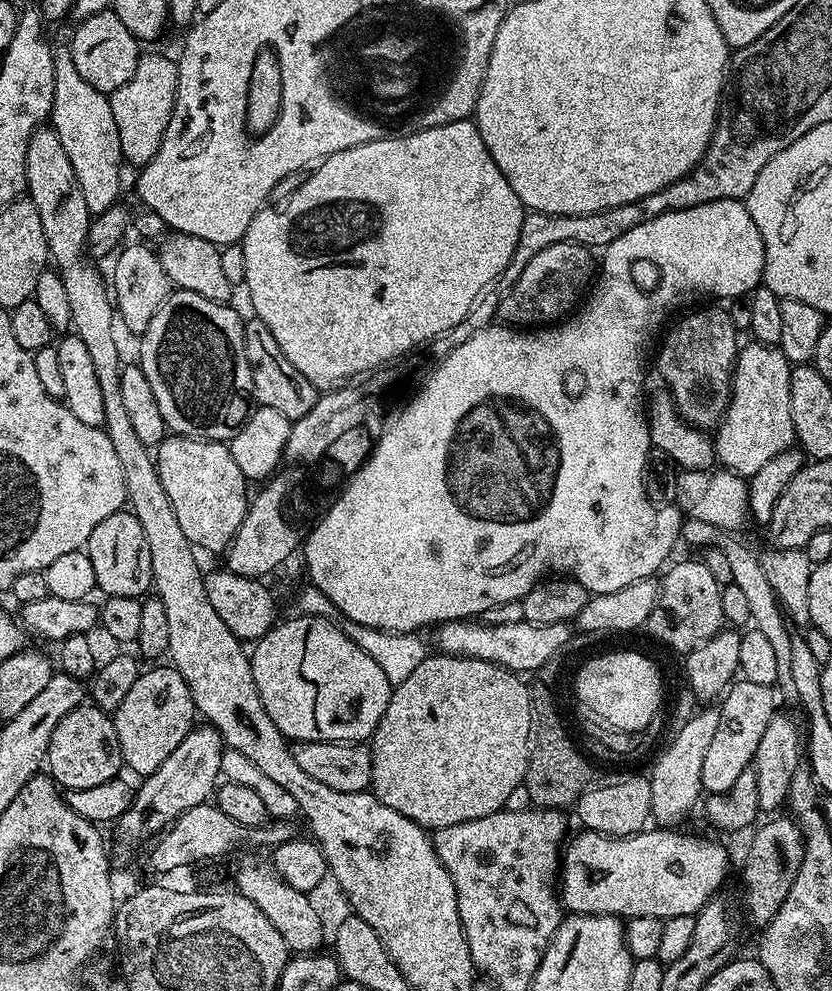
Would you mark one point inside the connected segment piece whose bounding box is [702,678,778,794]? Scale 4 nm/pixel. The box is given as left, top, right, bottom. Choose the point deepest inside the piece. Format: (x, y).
(748, 706)

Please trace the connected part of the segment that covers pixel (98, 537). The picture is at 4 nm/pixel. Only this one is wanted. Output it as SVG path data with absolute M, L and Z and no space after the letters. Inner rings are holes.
M121 510L110 514L110 518L102 518L98 526L94 526L94 534L90 534L86 551L94 566L96 587L105 597L134 596L143 597L144 591L153 587L152 567L150 566L150 546L146 542L146 534L142 525L131 510Z

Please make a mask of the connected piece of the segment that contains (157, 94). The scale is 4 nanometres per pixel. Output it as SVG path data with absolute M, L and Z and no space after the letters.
M145 51L138 62L138 70L134 70L134 78L111 93L114 122L118 122L118 142L127 163L143 166L158 154L158 146L162 146L164 131L174 110L179 73L175 59Z

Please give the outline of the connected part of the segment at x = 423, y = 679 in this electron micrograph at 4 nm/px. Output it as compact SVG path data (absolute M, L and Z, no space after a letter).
M428 654L420 665L415 667L414 672L410 674L401 684L395 685L392 690L392 697L386 706L386 710L382 714L382 718L378 722L378 726L370 737L370 747L372 749L372 782L370 791L372 795L376 796L386 806L390 806L390 810L398 810L398 814L406 814L406 818L410 818L416 824L420 825L425 830L435 830L438 828L445 828L446 826L458 826L462 822L470 822L474 818L486 818L490 814L501 811L503 809L506 798L510 798L510 793L514 791L514 786L524 783L524 775L528 769L528 753L532 742L532 689L526 683L524 685L525 677L523 675L511 672L509 668L502 667L501 664L495 664L489 660L479 660L478 658L470 658L469 656L449 656L447 654Z

